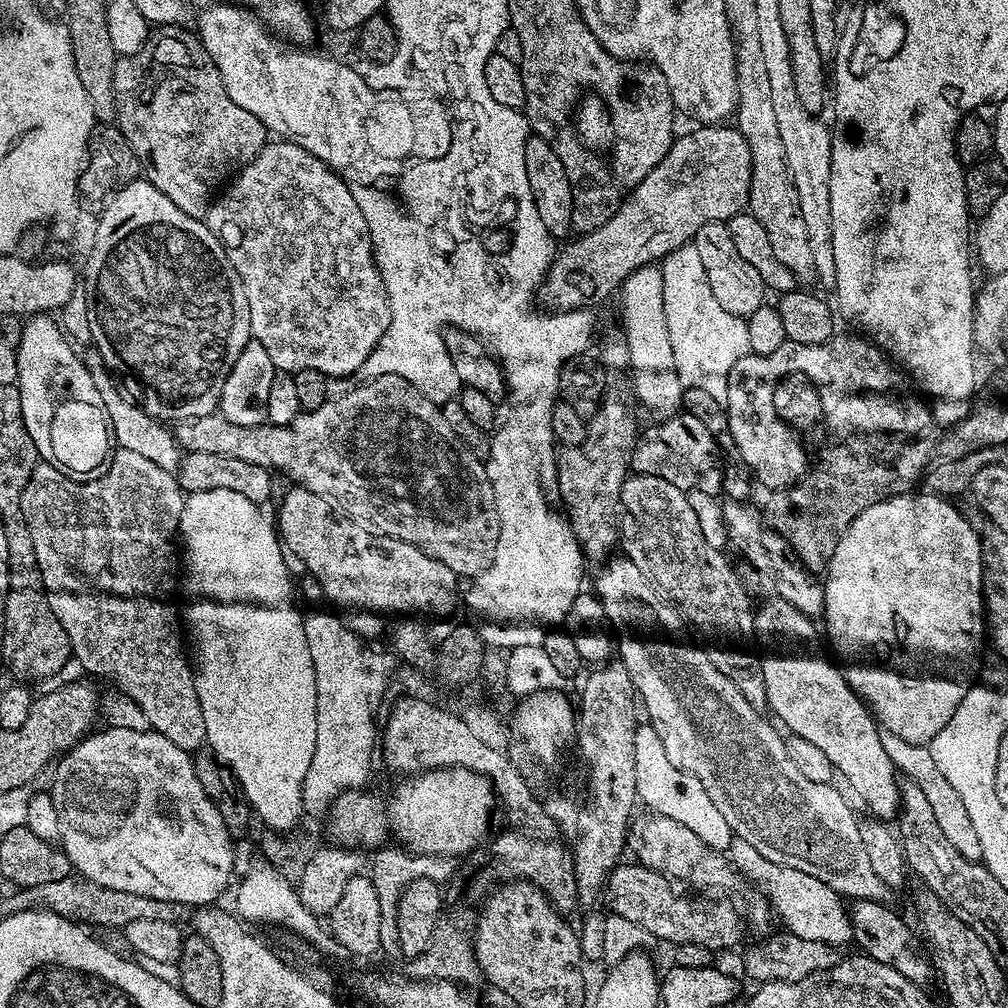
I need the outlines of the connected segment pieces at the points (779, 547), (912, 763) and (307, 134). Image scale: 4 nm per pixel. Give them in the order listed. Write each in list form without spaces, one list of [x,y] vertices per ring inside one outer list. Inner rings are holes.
[[[729,498],[723,501],[725,524],[731,547],[736,547],[746,559],[758,564],[760,571],[774,573],[774,586],[777,590],[775,593],[781,599],[798,606],[798,610],[802,610],[807,616],[823,617],[825,612],[823,583],[820,583],[815,575],[805,568],[782,532],[771,530],[771,533],[766,528],[761,512],[754,505],[755,503],[752,502],[744,503]]]
[[[885,730],[881,731],[880,737],[882,738],[882,746],[886,746],[886,754],[890,754],[890,760],[895,768],[903,775],[905,772],[908,775],[905,777],[911,783],[916,784],[918,790],[922,790],[922,794],[926,794],[942,834],[946,834],[946,838],[953,843],[954,848],[967,860],[983,861],[982,841],[978,838],[973,819],[970,818],[966,806],[962,803],[962,794],[958,794],[958,790],[954,790],[954,785],[947,780],[946,774],[942,774],[938,762],[934,762],[931,747],[906,742],[906,738],[898,738],[898,734]]]
[[[214,2],[199,13],[198,40],[210,54],[214,66],[218,66],[226,94],[230,94],[230,98],[242,106],[242,110],[250,110],[250,114],[254,114],[254,118],[258,118],[258,122],[262,122],[273,137],[297,144],[311,156],[321,156],[324,152],[324,112],[330,107],[332,97],[338,92],[352,92],[356,88],[363,90],[368,84],[367,79],[362,78],[361,73],[359,76],[348,64],[339,64],[328,56],[308,52],[312,50],[307,47],[293,46],[269,34],[265,25],[251,11],[232,4]]]

